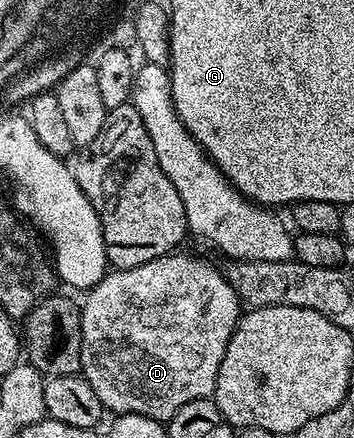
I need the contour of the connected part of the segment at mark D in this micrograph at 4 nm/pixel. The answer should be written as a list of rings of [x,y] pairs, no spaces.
[[[172,252],[128,270],[112,269],[81,302],[81,374],[108,411],[166,420],[189,400],[210,398],[231,334],[239,325],[241,301],[219,266]]]

